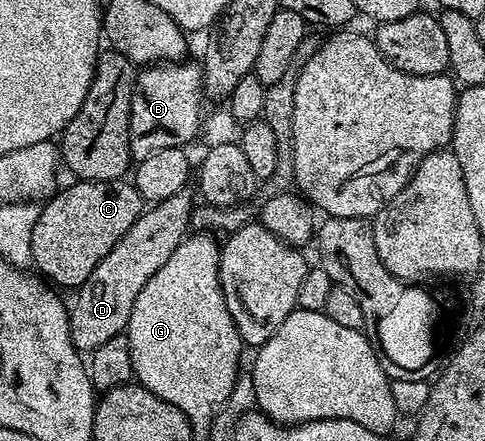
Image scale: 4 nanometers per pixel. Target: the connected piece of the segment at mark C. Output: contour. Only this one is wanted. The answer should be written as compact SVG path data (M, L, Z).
M125 178L119 180L77 180L70 188L62 187L56 194L44 201L39 222L35 222L35 230L31 230L31 261L32 267L37 267L46 281L54 280L58 284L56 287L70 288L76 290L80 288L87 278L91 278L91 270L107 258L111 246L131 230L131 226L143 211L143 201L137 192L137 188Z

